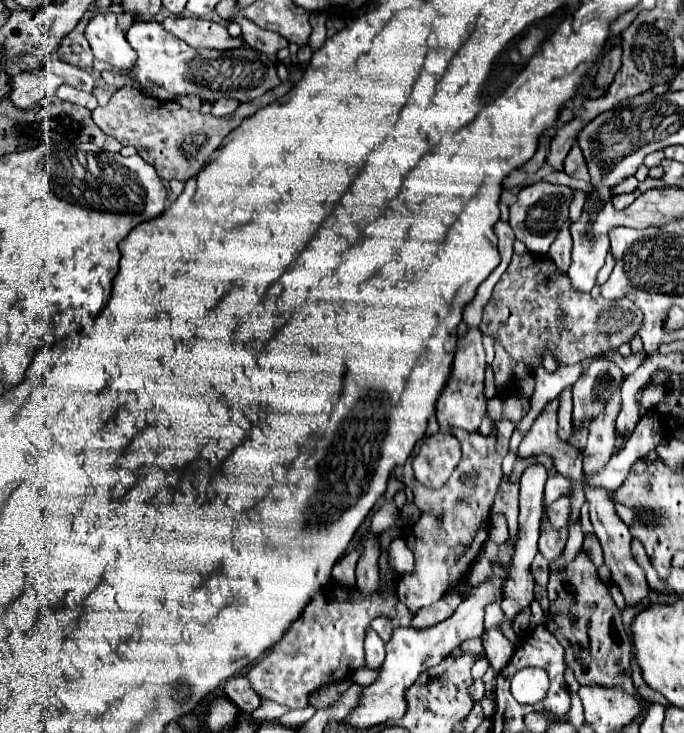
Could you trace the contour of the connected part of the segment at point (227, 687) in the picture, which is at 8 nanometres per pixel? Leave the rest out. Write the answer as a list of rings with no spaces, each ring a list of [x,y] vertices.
[[[245,677],[229,679],[223,685],[223,695],[229,701],[233,701],[245,715],[251,715],[259,707],[259,703],[261,703],[259,695],[251,689],[251,685],[249,685],[249,681]]]

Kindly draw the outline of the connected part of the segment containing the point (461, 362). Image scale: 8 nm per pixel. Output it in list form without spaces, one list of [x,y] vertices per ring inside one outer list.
[[[469,329],[457,343],[453,367],[445,389],[437,401],[437,421],[439,425],[453,425],[465,431],[477,431],[483,413],[487,411],[487,397],[483,393],[483,373],[485,373],[485,349],[481,343],[481,331]]]

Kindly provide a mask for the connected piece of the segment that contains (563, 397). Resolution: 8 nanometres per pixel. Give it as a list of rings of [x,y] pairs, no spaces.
[[[571,387],[563,389],[563,393],[559,395],[557,429],[559,429],[559,437],[563,441],[571,439],[571,435],[573,435],[573,425],[571,425]]]

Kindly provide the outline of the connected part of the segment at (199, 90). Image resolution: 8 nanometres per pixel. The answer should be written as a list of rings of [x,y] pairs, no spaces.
[[[135,21],[125,37],[137,53],[135,69],[131,69],[127,75],[147,97],[177,101],[177,97],[183,95],[199,95],[205,103],[215,103],[219,97],[233,97],[241,103],[247,103],[281,83],[277,77],[275,61],[251,49],[249,45],[231,51],[195,49],[167,33],[159,21]]]

